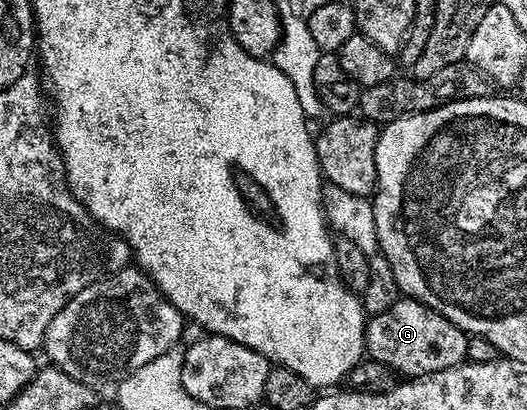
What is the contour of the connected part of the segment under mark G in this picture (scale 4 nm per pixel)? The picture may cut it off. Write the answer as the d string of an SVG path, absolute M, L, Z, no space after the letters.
M406 296L391 304L387 310L373 315L364 326L364 350L373 361L384 364L395 375L406 380L416 378L428 378L441 370L447 370L453 366L463 365L466 357L466 334L456 324L452 324L444 316L440 316L434 310L429 310L423 302L415 302L413 298Z

